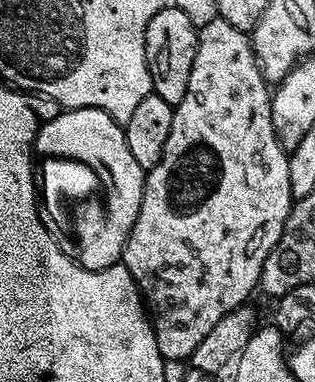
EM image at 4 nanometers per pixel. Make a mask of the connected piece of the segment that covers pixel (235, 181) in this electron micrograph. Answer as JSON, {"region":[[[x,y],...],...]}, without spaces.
{"region":[[[216,18],[208,25],[199,28],[197,54],[193,58],[193,70],[189,70],[189,87],[185,89],[185,98],[174,105],[173,126],[169,126],[169,138],[165,142],[165,154],[161,154],[161,162],[146,173],[143,182],[143,197],[141,210],[137,214],[137,222],[133,222],[133,230],[123,247],[121,263],[133,274],[135,283],[143,293],[145,307],[149,313],[151,327],[155,329],[157,350],[164,361],[186,361],[201,346],[205,334],[225,318],[235,308],[242,308],[248,303],[251,291],[259,288],[261,270],[265,266],[265,258],[269,258],[269,250],[277,246],[281,234],[285,230],[285,222],[289,218],[289,210],[293,197],[289,190],[289,153],[279,144],[277,134],[273,130],[271,117],[272,89],[269,81],[263,75],[258,58],[255,56],[252,37],[246,32],[237,30],[237,26],[229,26],[229,22]]]}

